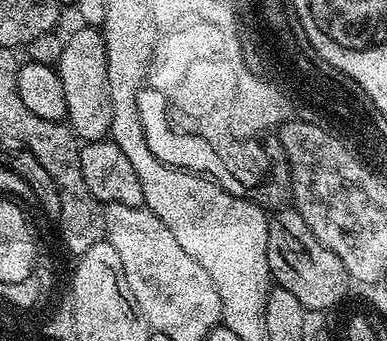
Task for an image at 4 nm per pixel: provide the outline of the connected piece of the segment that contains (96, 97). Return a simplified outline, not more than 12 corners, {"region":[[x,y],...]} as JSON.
{"region":[[78,26],[56,71],[79,141],[112,126],[106,37]]}

